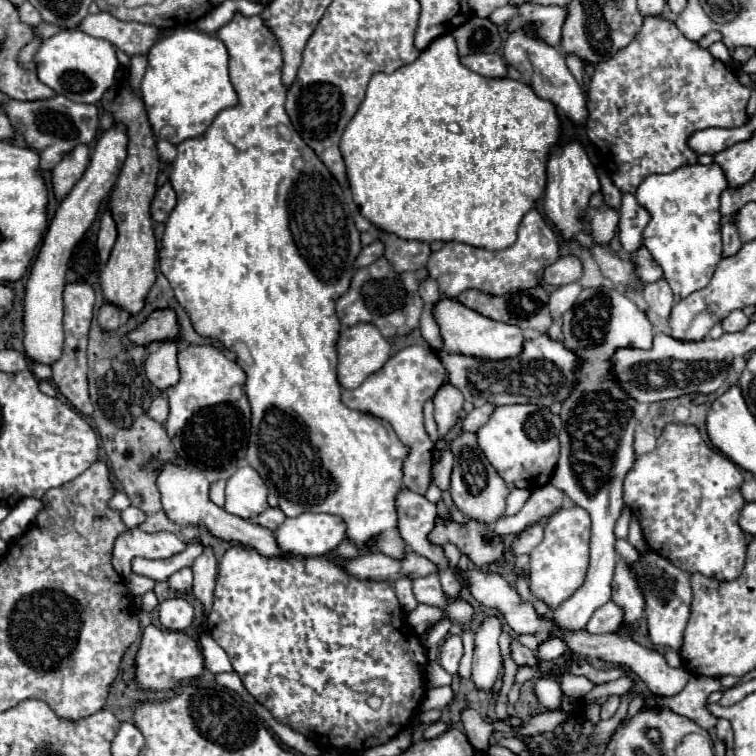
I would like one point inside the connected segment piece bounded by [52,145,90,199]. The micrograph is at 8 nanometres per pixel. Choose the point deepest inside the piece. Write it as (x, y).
(69, 170)

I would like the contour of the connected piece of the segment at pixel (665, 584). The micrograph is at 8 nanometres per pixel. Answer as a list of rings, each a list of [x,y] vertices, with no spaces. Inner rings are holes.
[[[644,553],[640,555],[638,565],[632,565],[638,577],[638,583],[646,597],[646,619],[648,619],[648,631],[650,641],[654,647],[670,647],[680,653],[684,629],[690,617],[690,601],[692,601],[692,589],[690,589],[690,573],[678,569],[674,563],[666,561],[664,557],[656,553]]]

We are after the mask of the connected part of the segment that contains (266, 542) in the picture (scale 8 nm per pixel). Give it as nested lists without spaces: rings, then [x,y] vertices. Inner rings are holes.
[[[166,463],[158,473],[158,489],[162,493],[162,505],[174,523],[178,523],[178,525],[204,525],[214,537],[222,537],[226,541],[238,541],[246,547],[256,549],[258,553],[262,553],[266,557],[288,555],[288,553],[282,553],[282,549],[278,549],[278,545],[274,545],[274,533],[270,529],[254,525],[246,519],[236,517],[236,515],[230,515],[222,507],[214,505],[208,499],[210,483],[202,471],[190,469],[190,467],[180,467],[174,463]]]

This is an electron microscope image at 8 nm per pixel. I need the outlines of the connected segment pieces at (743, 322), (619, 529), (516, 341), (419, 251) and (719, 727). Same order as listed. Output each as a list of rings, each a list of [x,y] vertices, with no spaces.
[[[736,309],[736,311],[732,311],[732,313],[722,321],[722,327],[724,327],[726,333],[738,333],[738,331],[742,331],[748,323],[750,323],[750,319],[748,319],[740,309]]]
[[[625,506],[622,511],[623,511],[623,515],[622,513],[620,514],[620,517],[616,522],[615,529],[614,529],[615,536],[618,539],[627,538],[629,525],[633,517],[632,511],[630,511],[630,508],[628,508],[627,506]]]
[[[456,299],[438,301],[438,325],[442,329],[444,349],[448,353],[472,355],[472,357],[478,357],[478,359],[484,359],[484,361],[514,359],[522,353],[522,347],[524,347],[524,341],[526,341],[520,327],[482,317],[480,313],[474,313],[472,309],[466,309]]]
[[[384,235],[382,239],[386,241],[384,257],[394,265],[394,269],[398,269],[398,273],[426,267],[430,253],[432,253],[428,243],[424,243],[424,241],[404,241],[396,235]]]
[[[718,719],[716,723],[716,735],[718,739],[726,745],[726,747],[732,747],[732,727],[730,727],[730,721],[728,719]]]

